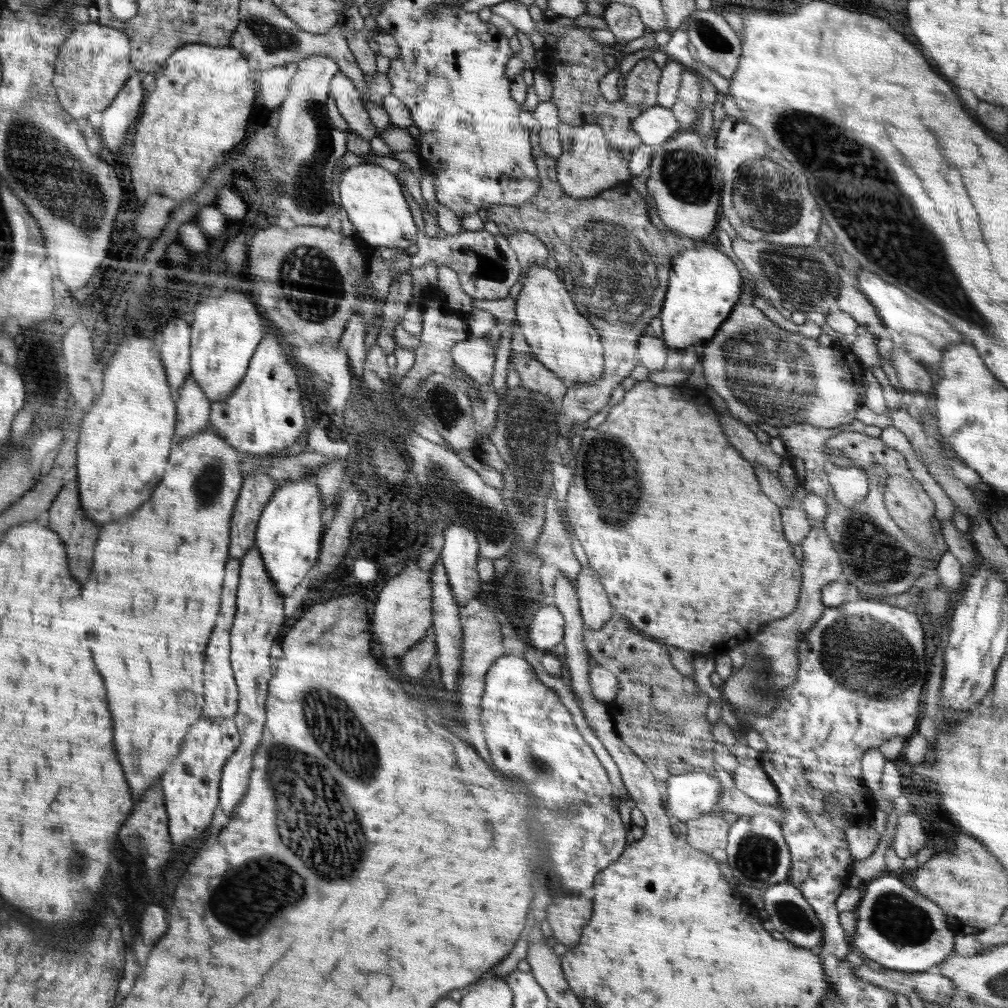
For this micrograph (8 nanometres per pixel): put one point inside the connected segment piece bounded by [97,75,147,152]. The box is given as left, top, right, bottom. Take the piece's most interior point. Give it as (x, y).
(120, 117)

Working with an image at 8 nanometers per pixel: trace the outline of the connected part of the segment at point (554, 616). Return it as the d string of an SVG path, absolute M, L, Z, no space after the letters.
M543 605L529 621L524 639L534 649L544 652L554 650L557 644L563 642L564 621L556 605Z

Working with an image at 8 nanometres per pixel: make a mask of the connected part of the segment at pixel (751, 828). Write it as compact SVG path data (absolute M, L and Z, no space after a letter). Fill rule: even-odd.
M756 814L755 816L740 815L731 826L727 834L727 863L733 870L733 878L740 883L752 886L752 888L762 888L786 881L791 871L791 856L788 845L781 830L781 824L770 816Z

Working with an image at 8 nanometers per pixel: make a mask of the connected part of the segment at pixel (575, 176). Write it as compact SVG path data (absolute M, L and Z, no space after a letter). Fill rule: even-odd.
M560 121L556 129L561 136L563 148L562 154L555 159L558 182L571 198L593 198L618 184L628 183L632 178L629 162L622 157L619 149L610 144L601 126L572 126Z

